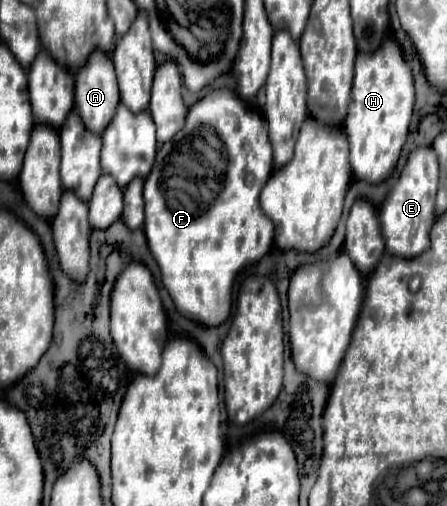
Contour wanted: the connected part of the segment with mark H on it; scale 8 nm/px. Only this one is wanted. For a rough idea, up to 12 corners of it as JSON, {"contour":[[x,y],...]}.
{"contour":[[395,40],[357,54],[343,124],[355,180],[389,178],[413,76]]}

